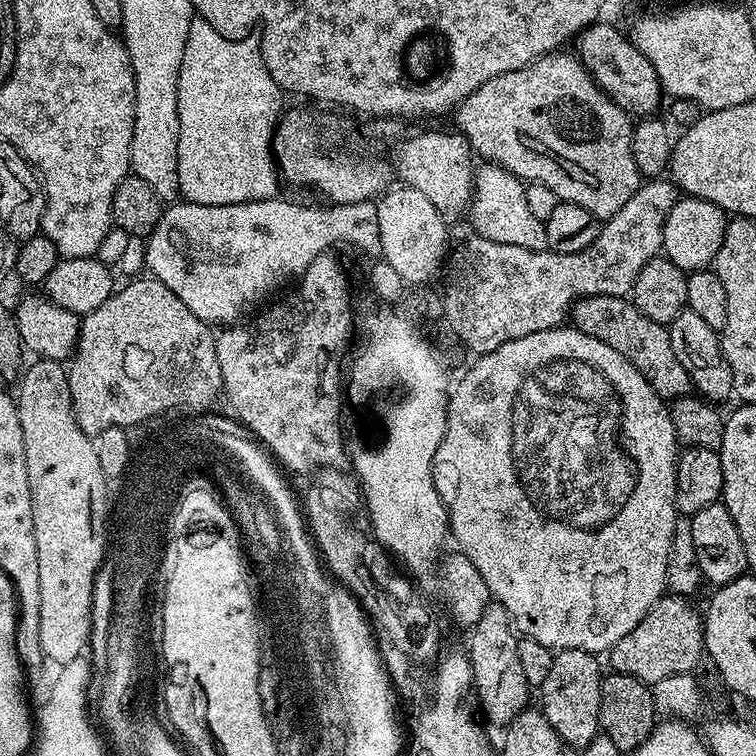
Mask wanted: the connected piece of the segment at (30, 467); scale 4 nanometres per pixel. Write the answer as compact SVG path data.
M59 360L31 361L33 364L19 377L20 391L14 394L18 422L22 422L22 446L26 454L26 474L30 482L32 517L34 518L34 542L38 550L38 590L42 594L40 616L40 640L48 648L48 656L67 658L80 652L80 644L90 644L92 634L92 591L96 585L96 573L100 571L106 553L104 535L110 532L108 496L110 487L98 466L98 454L94 454L92 437L88 436L76 421L70 398L68 369Z

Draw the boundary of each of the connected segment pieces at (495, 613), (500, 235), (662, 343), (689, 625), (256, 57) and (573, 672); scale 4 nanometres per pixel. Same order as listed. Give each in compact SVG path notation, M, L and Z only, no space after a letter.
M485 603L482 618L472 625L470 635L466 655L472 663L472 683L479 711L489 725L506 726L530 704L530 686L526 674L522 674L522 658L518 658L520 640L509 621L508 611L498 603Z
M484 162L475 169L472 182L471 231L490 242L502 242L510 246L522 246L531 252L543 252L548 248L544 221L534 218L526 202L526 184L505 168Z
M587 296L572 305L570 320L582 334L590 334L590 338L606 342L610 350L618 350L618 354L622 354L622 358L626 358L626 362L630 362L630 366L634 366L638 374L650 382L665 402L687 396L693 391L686 366L682 366L682 362L678 362L678 354L674 354L667 327L646 318L631 299L623 296Z
M675 594L661 596L646 618L642 618L642 622L610 650L611 671L621 676L633 676L649 686L671 675L691 673L700 656L702 660L705 655L702 612L692 602Z
M193 15L182 70L178 78L178 186L189 204L230 206L238 202L271 200L277 195L278 169L272 154L272 136L285 111L285 93L266 70L264 52L255 39L222 38L210 22Z
M561 648L552 657L546 682L538 685L539 707L546 722L567 747L582 749L598 735L600 727L600 682L602 671L595 655L577 648Z

